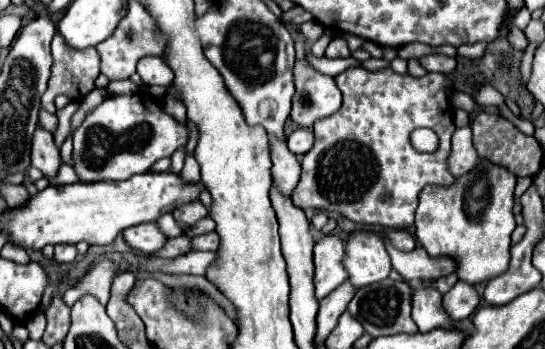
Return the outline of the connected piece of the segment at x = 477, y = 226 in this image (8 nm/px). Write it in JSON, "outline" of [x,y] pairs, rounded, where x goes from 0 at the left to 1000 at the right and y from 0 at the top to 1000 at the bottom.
{"outline":[[[881,458],[870,487],[859,499],[837,510],[826,533],[782,533],[771,550],[771,585],[763,602],[763,682],[774,699],[774,711],[789,734],[826,734],[840,751],[837,785],[844,802],[859,814],[877,814],[888,802],[899,802],[921,779],[928,779],[936,751],[936,670],[947,653],[939,590],[943,590],[943,539],[947,539],[947,504],[899,464]]]}

